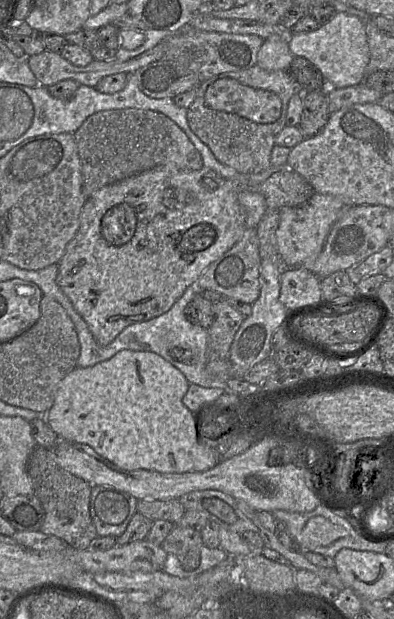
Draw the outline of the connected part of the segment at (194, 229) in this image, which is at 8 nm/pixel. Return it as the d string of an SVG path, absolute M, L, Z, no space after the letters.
M165 164L104 186L86 199L80 213L79 229L67 244L65 253L57 264L56 282L72 303L75 311L84 319L99 345L106 346L110 344L129 325L148 321L167 312L182 296L188 286L196 285L201 274L211 263L219 259L240 240L246 225L244 213L238 202L239 191L238 182L225 179L205 166L200 170L189 171L179 169L174 164Z

